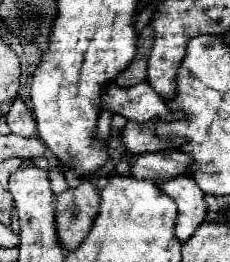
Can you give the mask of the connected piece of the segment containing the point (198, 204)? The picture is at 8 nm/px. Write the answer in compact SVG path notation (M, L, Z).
M178 176L168 182L158 182L158 188L170 198L174 198L174 202L178 204L176 234L178 240L184 244L206 218L208 206L204 202L204 192L192 178L186 176Z

